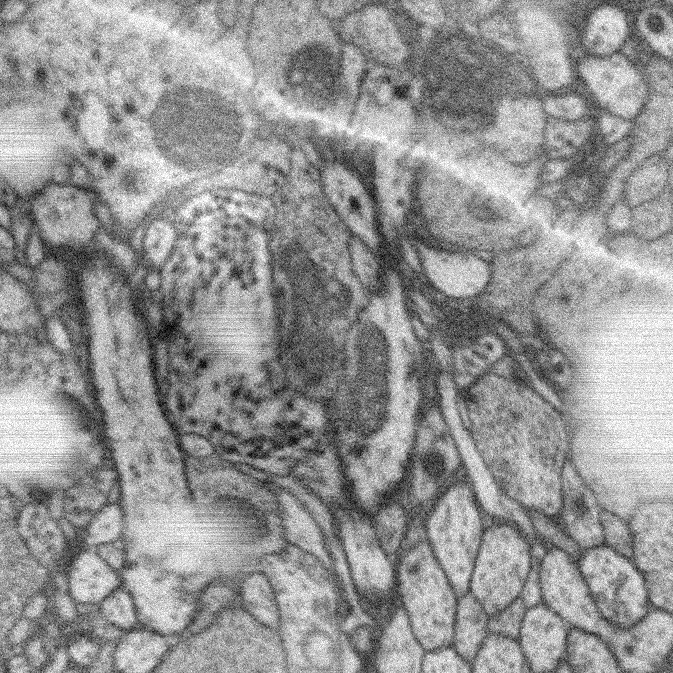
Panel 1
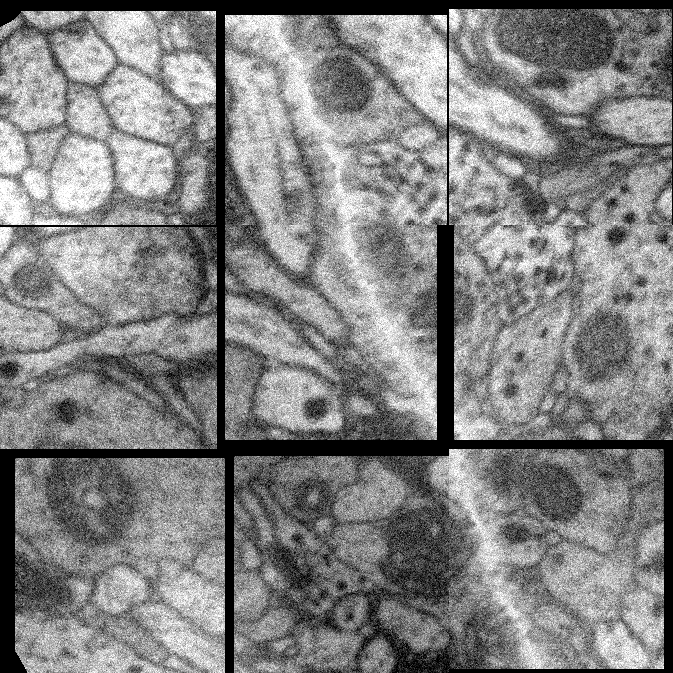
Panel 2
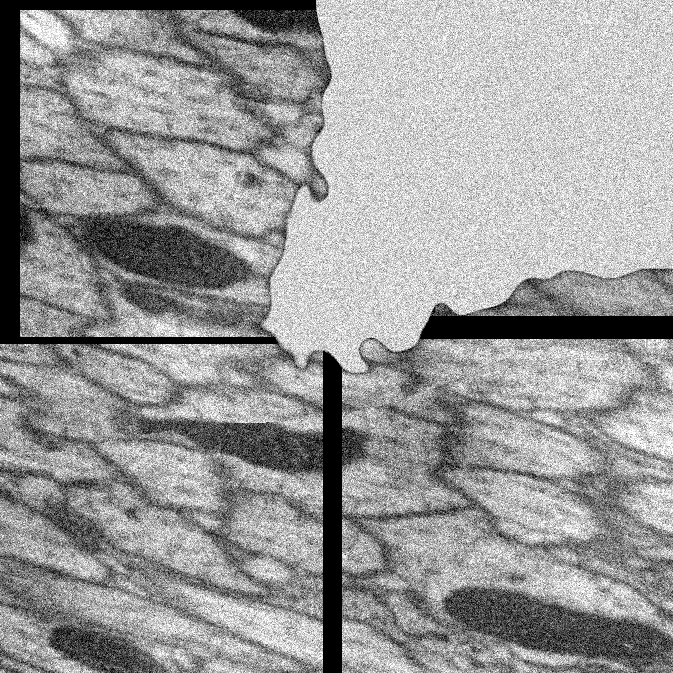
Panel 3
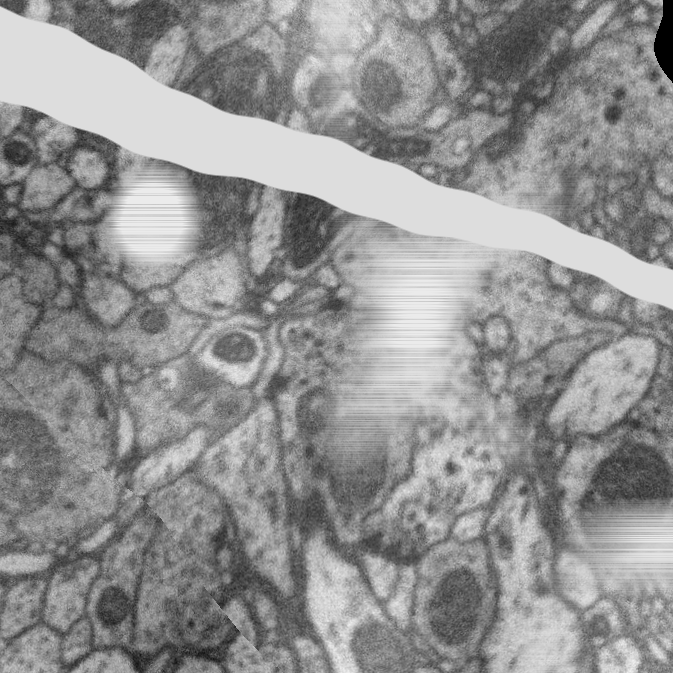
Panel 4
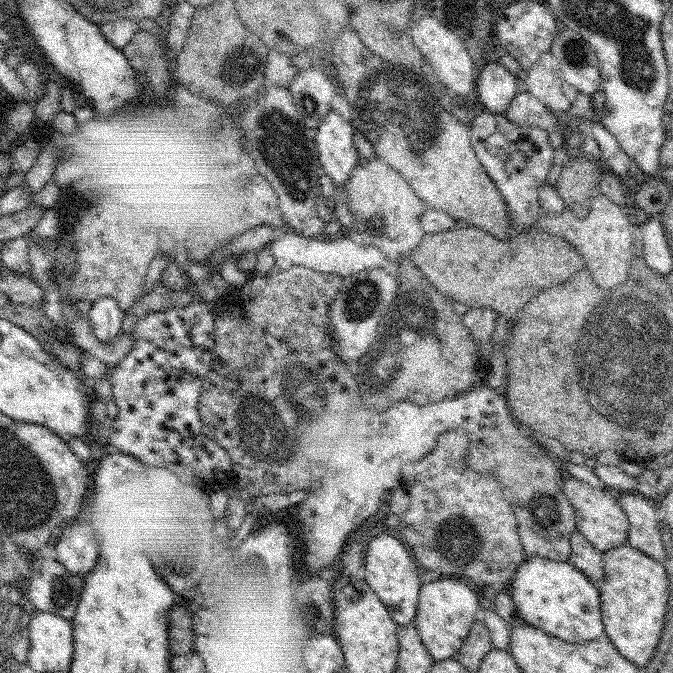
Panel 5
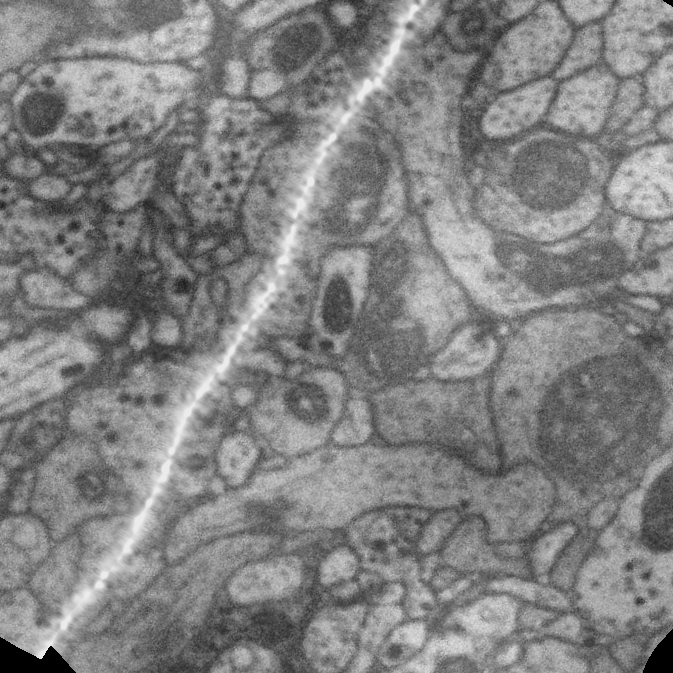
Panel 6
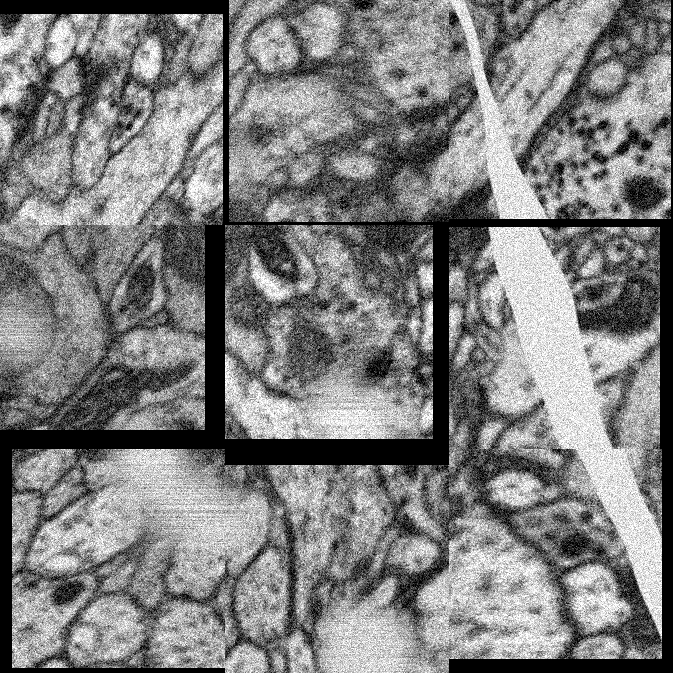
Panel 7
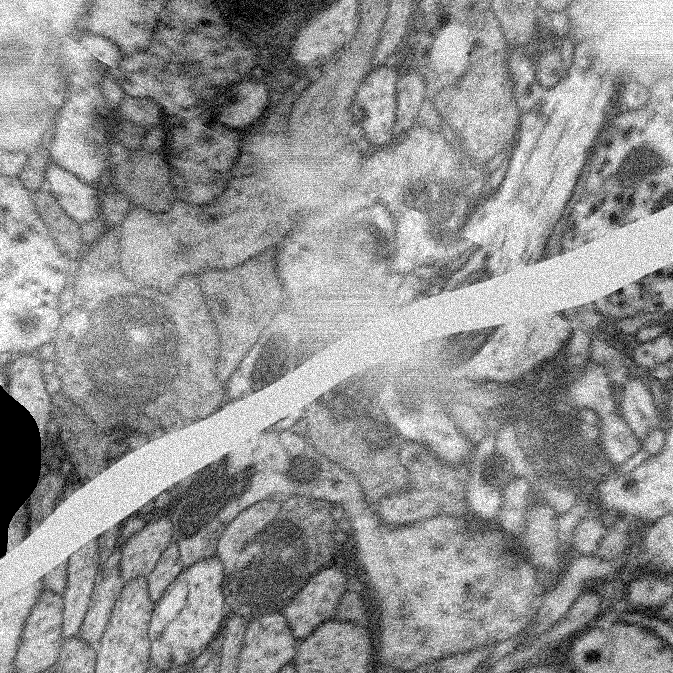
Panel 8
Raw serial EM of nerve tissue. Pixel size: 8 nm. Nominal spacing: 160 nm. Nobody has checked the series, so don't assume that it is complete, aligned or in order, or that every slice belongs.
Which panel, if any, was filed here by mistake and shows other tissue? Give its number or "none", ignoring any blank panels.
3

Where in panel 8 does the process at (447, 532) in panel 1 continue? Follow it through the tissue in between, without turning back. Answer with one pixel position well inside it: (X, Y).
(318, 599)

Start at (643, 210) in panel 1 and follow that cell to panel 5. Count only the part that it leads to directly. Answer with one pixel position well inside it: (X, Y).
(467, 265)

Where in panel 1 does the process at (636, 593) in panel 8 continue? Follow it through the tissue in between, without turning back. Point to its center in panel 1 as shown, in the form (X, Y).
(106, 527)

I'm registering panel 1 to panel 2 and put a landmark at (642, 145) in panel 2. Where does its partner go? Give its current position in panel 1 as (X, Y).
(59, 311)

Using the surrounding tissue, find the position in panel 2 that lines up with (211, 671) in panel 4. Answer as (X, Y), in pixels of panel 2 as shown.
(96, 180)

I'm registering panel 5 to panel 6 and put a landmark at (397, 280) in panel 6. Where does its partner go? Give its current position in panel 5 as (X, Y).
(385, 375)

